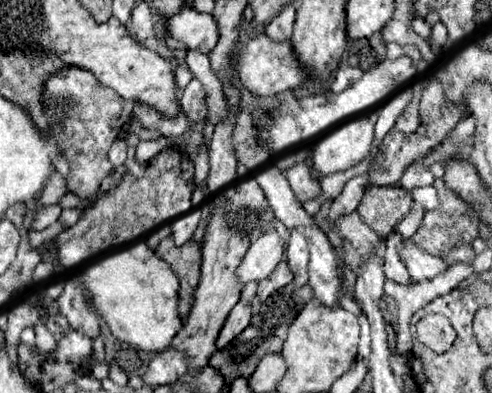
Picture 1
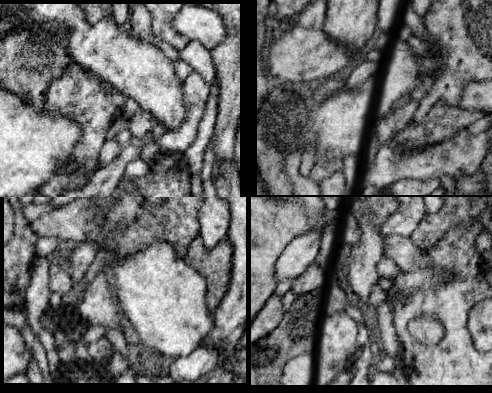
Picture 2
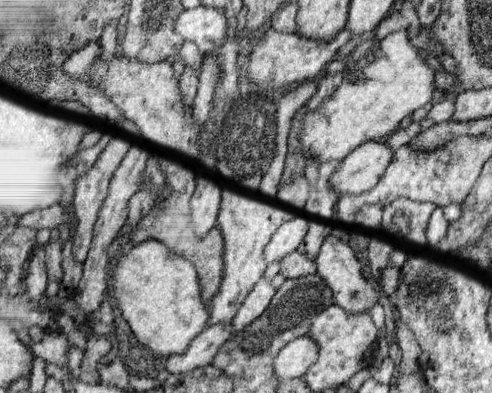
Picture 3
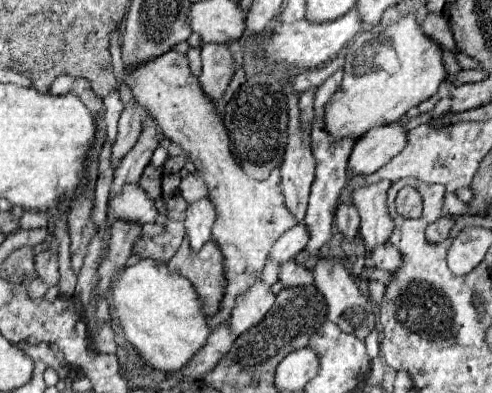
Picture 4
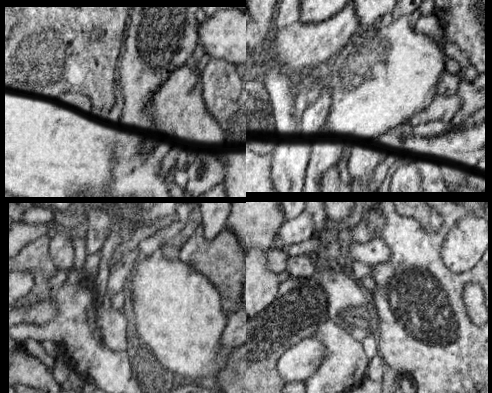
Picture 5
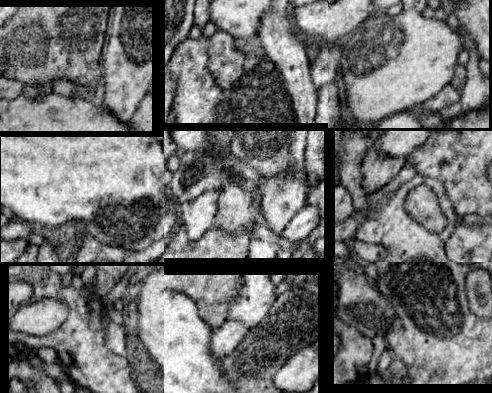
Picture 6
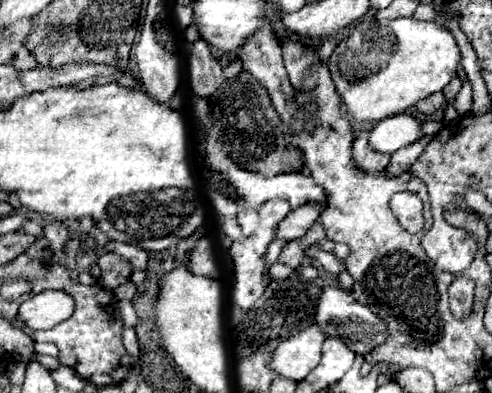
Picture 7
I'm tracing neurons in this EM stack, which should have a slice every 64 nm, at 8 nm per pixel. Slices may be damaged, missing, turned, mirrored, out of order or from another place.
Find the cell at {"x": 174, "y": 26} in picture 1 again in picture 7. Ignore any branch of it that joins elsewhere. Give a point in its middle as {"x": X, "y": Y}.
{"x": 226, "y": 18}

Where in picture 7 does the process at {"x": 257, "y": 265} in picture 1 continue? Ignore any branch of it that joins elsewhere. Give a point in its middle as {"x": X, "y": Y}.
{"x": 293, "y": 228}

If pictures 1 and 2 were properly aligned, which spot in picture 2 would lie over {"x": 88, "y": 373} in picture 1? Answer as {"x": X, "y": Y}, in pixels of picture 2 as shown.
{"x": 109, "y": 376}

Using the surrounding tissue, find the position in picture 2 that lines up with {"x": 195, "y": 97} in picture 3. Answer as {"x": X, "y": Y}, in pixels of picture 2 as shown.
{"x": 205, "y": 90}

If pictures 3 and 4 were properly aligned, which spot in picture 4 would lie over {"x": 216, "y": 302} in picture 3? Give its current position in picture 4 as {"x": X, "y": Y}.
{"x": 210, "y": 317}

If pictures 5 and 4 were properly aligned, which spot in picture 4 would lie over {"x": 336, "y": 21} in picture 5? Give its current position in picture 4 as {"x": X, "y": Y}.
{"x": 347, "y": 13}

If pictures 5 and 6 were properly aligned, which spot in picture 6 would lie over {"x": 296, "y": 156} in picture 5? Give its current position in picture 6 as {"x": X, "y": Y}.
{"x": 294, "y": 176}

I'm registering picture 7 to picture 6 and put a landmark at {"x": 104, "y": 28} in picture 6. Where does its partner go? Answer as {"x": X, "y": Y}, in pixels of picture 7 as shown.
{"x": 137, "y": 19}

